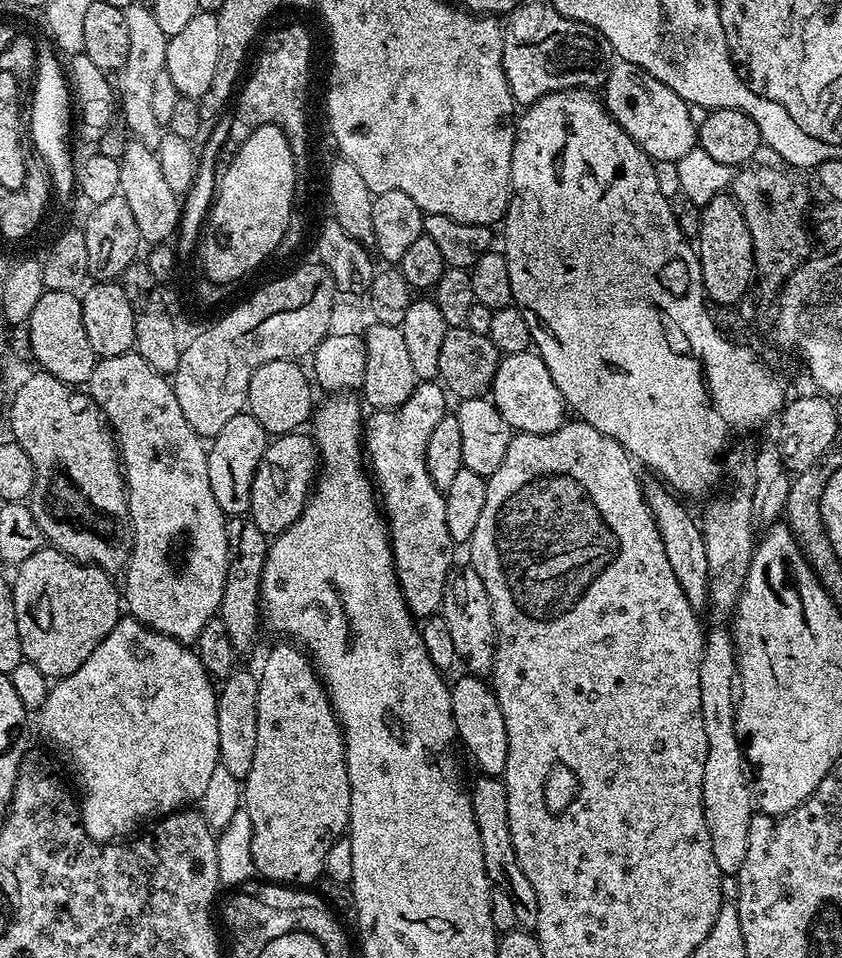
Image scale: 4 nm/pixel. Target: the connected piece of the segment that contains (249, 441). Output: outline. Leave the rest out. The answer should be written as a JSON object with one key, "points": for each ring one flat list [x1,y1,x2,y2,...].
{"points":[[239,412,218,434,211,437,208,448,208,473,210,490,214,490,214,499,224,511,225,517,247,516,250,510,250,486,254,482,254,470,266,450,270,436,263,426,252,417,251,412]]}

